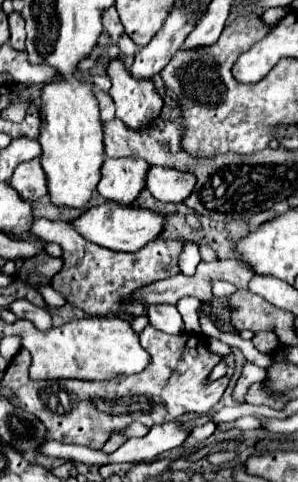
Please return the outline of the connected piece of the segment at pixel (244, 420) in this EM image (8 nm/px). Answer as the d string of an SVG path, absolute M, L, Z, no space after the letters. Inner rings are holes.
M241 417L230 423L218 423L218 429L222 429L222 431L226 431L226 429L238 428L240 430L255 430L260 429L262 424L260 420L252 417Z

